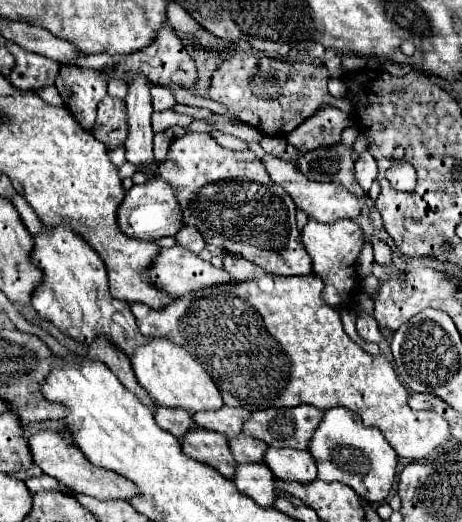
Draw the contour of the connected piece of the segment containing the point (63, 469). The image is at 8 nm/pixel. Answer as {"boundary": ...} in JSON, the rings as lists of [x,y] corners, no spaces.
{"boundary":[[[41,429],[37,431],[35,435],[29,437],[29,449],[31,449],[31,455],[33,455],[33,463],[41,467],[43,473],[47,473],[49,477],[65,483],[69,489],[77,491],[77,493],[83,493],[83,495],[91,495],[95,499],[131,499],[137,489],[131,481],[127,481],[125,477],[113,473],[113,471],[107,471],[103,467],[95,467],[91,465],[83,453],[71,445],[59,431],[51,431],[51,429]]]}

